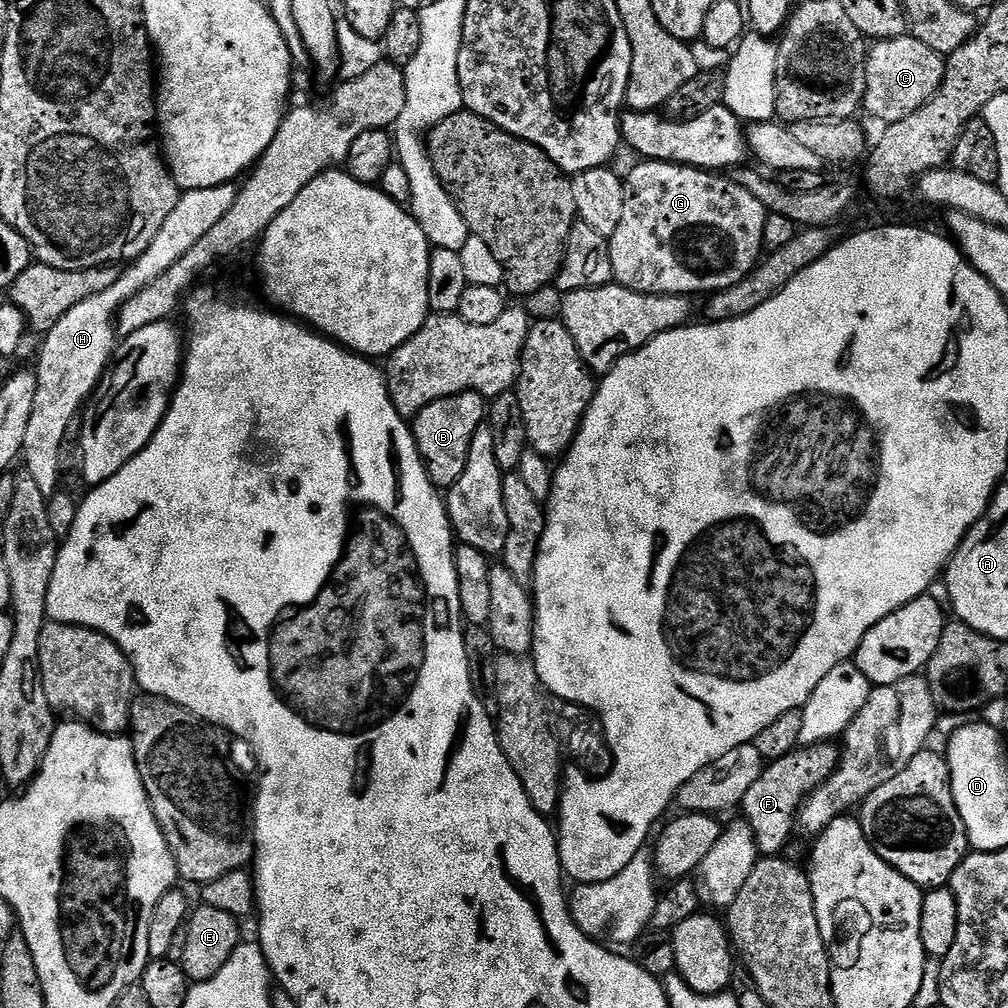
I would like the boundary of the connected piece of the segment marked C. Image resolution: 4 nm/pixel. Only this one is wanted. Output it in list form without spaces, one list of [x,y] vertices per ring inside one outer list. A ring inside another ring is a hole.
[[[910,34],[896,36],[892,40],[877,40],[871,45],[868,52],[868,61],[862,64],[862,108],[868,111],[876,120],[881,120],[881,125],[887,126],[906,118],[906,114],[914,114],[914,110],[921,108],[927,100],[940,88],[944,77],[942,58],[930,46],[918,42]]]

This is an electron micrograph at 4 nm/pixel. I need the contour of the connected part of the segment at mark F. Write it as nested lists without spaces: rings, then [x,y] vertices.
[[[828,742],[807,745],[773,760],[765,765],[757,781],[746,790],[740,811],[754,836],[759,855],[772,858],[781,853],[779,851],[785,846],[792,828],[794,832],[793,820],[799,807],[813,790],[833,775],[839,765],[839,753],[832,747]]]

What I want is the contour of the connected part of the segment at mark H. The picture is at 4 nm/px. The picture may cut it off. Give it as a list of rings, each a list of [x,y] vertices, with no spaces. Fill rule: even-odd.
[[[231,183],[184,192],[177,200],[174,210],[170,210],[166,222],[162,222],[158,234],[154,234],[148,249],[121,271],[114,286],[110,286],[110,290],[102,290],[102,294],[86,298],[86,302],[78,302],[74,310],[66,310],[66,314],[62,314],[62,318],[58,318],[56,325],[43,337],[44,345],[40,348],[40,357],[36,360],[36,368],[34,367],[34,404],[26,422],[22,449],[22,461],[28,467],[33,482],[42,491],[48,492],[47,494],[57,491],[60,447],[68,436],[72,419],[74,424],[112,359],[118,343],[114,317],[119,308],[200,242],[211,227],[222,220],[222,214],[230,210],[230,206],[236,201],[237,191],[237,185]]]

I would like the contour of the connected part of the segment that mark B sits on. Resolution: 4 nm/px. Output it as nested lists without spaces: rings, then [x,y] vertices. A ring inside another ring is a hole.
[[[463,392],[438,402],[430,402],[411,421],[410,431],[416,440],[416,449],[420,452],[423,468],[428,481],[437,490],[447,490],[462,474],[466,464],[470,442],[477,428],[486,420],[486,400],[479,392]]]

